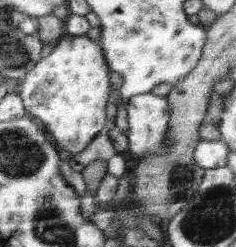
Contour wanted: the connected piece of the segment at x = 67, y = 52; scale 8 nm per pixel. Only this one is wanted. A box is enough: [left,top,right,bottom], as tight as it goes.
[19,35,113,155]

